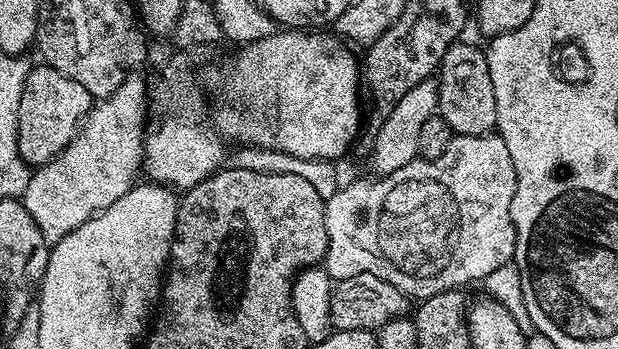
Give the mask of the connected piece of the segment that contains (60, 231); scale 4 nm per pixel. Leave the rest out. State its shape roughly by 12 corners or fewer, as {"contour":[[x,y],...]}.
{"contour":[[144,81],[97,100],[22,198],[50,243],[137,184]]}

